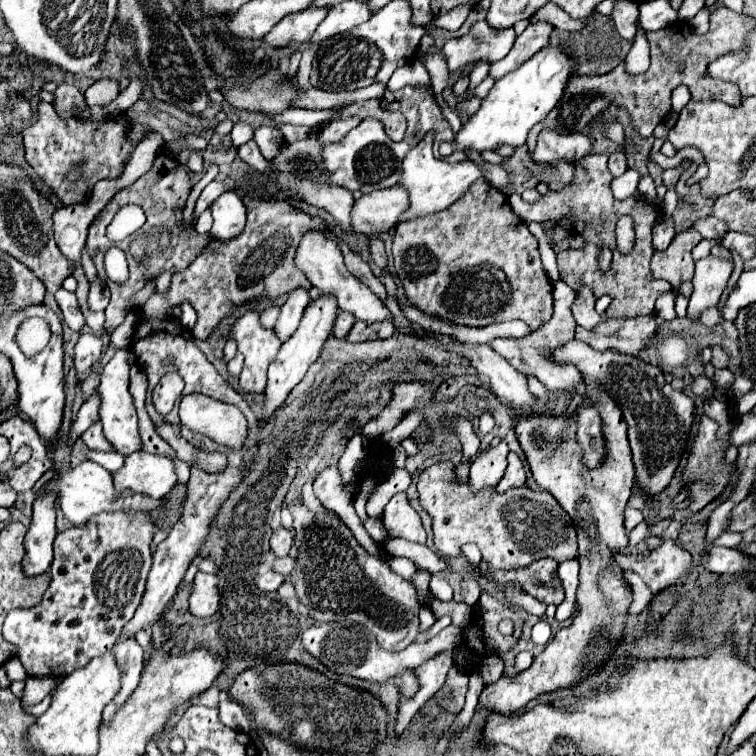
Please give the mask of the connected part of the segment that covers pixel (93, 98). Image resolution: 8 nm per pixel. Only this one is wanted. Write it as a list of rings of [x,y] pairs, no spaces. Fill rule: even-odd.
[[[108,78],[98,80],[98,82],[94,82],[86,90],[84,96],[86,96],[88,106],[106,106],[106,104],[116,100],[116,96],[118,96],[118,84],[114,80],[108,80]]]

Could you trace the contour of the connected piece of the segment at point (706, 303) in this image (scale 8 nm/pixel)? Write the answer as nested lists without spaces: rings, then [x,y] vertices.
[[[712,254],[696,262],[696,274],[692,280],[694,292],[688,304],[688,318],[692,322],[698,322],[704,310],[718,306],[718,300],[728,284],[732,270],[734,270],[732,262],[726,262]]]

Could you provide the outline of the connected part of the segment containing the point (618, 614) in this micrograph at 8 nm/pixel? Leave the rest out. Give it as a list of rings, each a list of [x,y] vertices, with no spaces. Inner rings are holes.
[[[600,392],[600,400],[594,404],[598,406],[604,422],[608,448],[606,462],[596,470],[582,468],[582,448],[576,444],[576,424],[572,414],[514,416],[516,436],[526,452],[536,484],[550,492],[574,520],[580,554],[580,588],[578,612],[574,614],[572,624],[556,632],[554,640],[546,644],[544,652],[534,658],[534,664],[512,678],[500,678],[490,688],[484,688],[482,696],[486,704],[496,708],[498,712],[504,712],[506,716],[524,708],[530,700],[542,694],[550,694],[560,688],[574,688],[582,680],[592,678],[596,672],[604,670],[606,662],[614,656],[624,636],[632,592],[624,580],[624,568],[614,560],[614,556],[626,554],[630,546],[624,528],[624,508],[636,484],[634,464],[626,438],[626,422],[620,408],[610,396],[606,396],[606,392]]]

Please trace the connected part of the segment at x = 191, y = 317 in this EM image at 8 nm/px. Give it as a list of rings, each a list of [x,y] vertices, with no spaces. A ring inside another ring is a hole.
[[[182,302],[180,304],[180,312],[182,312],[182,316],[180,316],[182,326],[186,330],[192,330],[192,324],[196,324],[196,312],[194,312],[194,308],[188,302]]]

